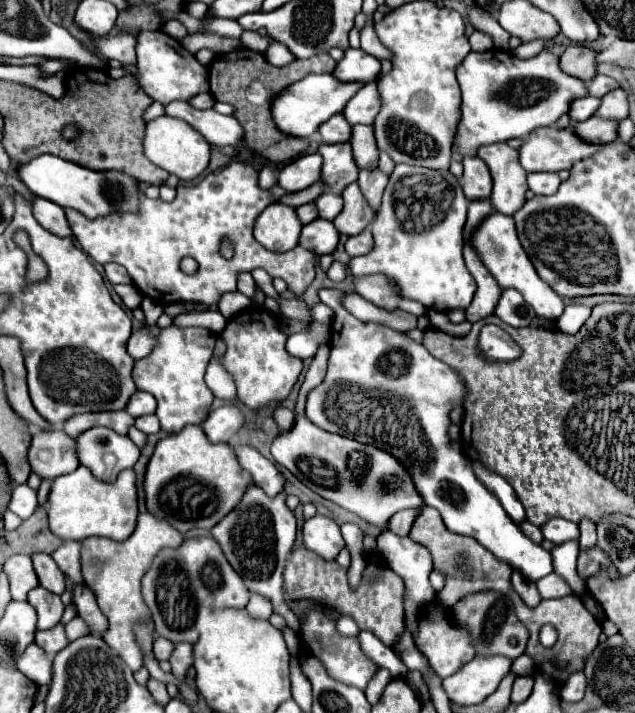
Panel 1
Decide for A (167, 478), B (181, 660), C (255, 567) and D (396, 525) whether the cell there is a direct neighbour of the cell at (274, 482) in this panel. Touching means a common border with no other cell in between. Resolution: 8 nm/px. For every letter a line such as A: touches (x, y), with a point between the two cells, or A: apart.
A: touches (241, 465)
B: apart
C: touches (265, 492)
D: apart

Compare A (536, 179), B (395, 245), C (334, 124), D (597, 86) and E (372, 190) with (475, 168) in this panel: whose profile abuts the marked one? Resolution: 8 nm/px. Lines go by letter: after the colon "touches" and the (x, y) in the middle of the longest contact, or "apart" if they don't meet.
A: apart
B: touches (463, 191)
C: apart
D: apart
E: apart

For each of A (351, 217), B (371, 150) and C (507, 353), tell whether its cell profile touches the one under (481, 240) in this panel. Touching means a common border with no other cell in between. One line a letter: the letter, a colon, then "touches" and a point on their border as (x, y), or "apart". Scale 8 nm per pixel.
A: apart
B: apart
C: apart

